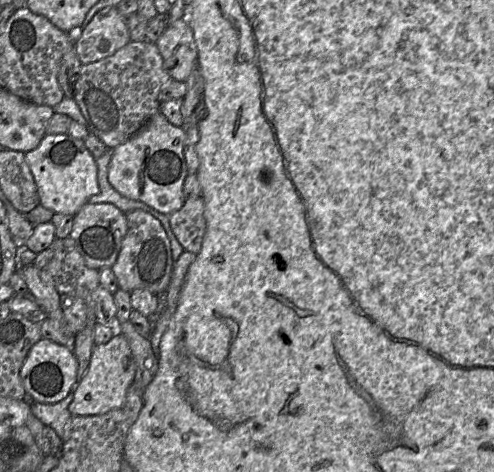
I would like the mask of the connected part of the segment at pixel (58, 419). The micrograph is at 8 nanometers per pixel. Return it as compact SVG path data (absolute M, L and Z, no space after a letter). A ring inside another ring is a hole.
M71 391L63 400L55 403L35 402L26 394L26 400L30 404L32 414L37 417L45 426L51 427L60 436L64 437L67 423L72 419L69 411L69 404L74 398Z

